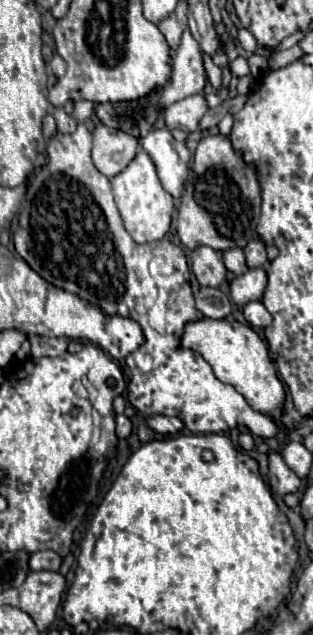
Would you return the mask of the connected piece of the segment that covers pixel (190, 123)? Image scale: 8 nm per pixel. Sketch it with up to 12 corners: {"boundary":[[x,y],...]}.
{"boundary":[[203,94],[167,106],[169,130],[197,132],[207,112]]}

